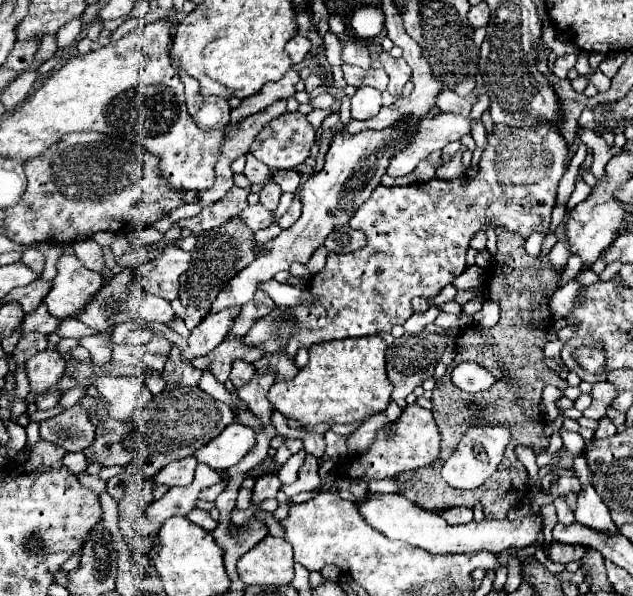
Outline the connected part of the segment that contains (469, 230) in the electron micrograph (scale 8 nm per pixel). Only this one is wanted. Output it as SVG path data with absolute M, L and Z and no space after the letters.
M541 119L535 121L531 129L495 123L495 131L487 135L487 147L479 161L479 173L473 179L431 179L407 187L377 187L351 219L351 225L357 225L357 229L367 233L367 247L353 253L327 255L325 269L309 279L309 291L315 301L293 307L273 307L271 313L255 321L241 343L245 347L265 351L265 357L279 351L295 357L297 349L309 349L315 343L391 333L389 329L393 325L403 325L413 315L413 297L431 301L447 283L453 283L453 279L465 271L469 241L477 231L485 231L489 225L503 227L519 233L523 239L527 239L531 233L547 233L557 199L557 183L567 171L567 163L569 151L555 123Z

